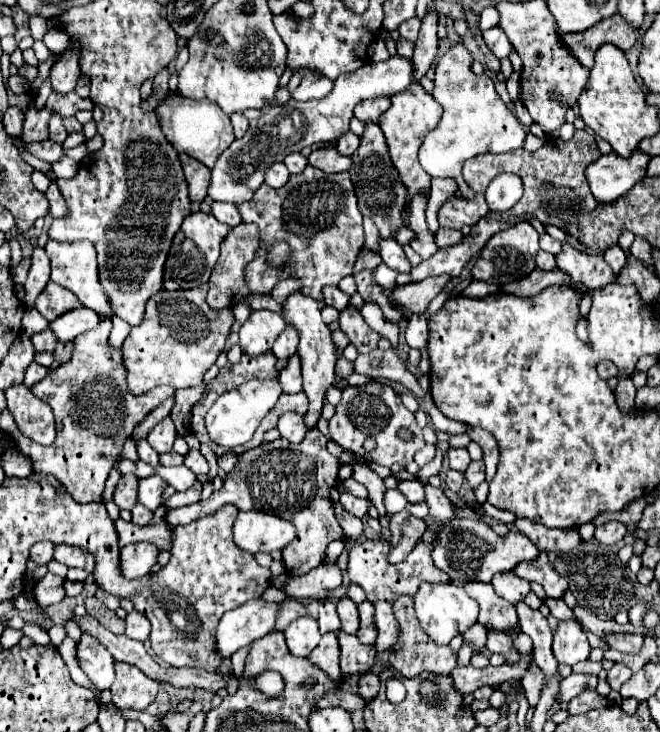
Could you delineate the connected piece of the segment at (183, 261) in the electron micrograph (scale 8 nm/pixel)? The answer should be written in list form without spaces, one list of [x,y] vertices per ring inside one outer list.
[[[192,213],[182,221],[182,227],[178,229],[166,265],[164,265],[164,285],[162,289],[166,291],[176,291],[176,289],[194,289],[204,283],[208,283],[208,277],[212,273],[212,267],[218,261],[220,255],[220,243],[228,235],[230,227],[220,223],[212,213]]]

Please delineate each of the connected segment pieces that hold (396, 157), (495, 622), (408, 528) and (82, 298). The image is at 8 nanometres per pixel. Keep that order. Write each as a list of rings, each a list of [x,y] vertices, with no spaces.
[[[414,83],[414,85],[410,85],[410,89],[406,89],[406,93],[396,93],[392,97],[392,105],[378,119],[378,123],[380,123],[382,131],[384,131],[388,149],[390,149],[390,159],[392,159],[394,167],[398,169],[402,183],[406,183],[406,189],[408,189],[406,205],[410,203],[410,199],[416,193],[424,193],[424,195],[430,193],[430,179],[432,177],[420,167],[418,149],[420,149],[426,133],[430,129],[434,129],[436,123],[440,121],[440,115],[442,115],[442,105],[430,93],[426,93],[422,89],[422,85]]]
[[[470,581],[464,585],[464,589],[480,605],[480,617],[478,617],[480,625],[484,625],[486,629],[498,629],[500,633],[508,633],[508,631],[512,631],[514,635],[522,633],[518,625],[516,607],[504,601],[502,597],[498,597],[490,583]]]
[[[406,509],[390,517],[390,553],[388,561],[398,563],[404,561],[406,555],[414,549],[414,545],[426,533],[426,521],[412,517]]]
[[[48,241],[46,243],[46,253],[52,261],[52,281],[70,289],[78,301],[88,307],[88,309],[94,309],[96,313],[100,315],[106,315],[106,317],[112,317],[112,309],[110,309],[110,301],[100,285],[100,279],[98,279],[98,265],[96,265],[96,249],[90,241],[74,241],[74,243],[58,243],[58,241]]]

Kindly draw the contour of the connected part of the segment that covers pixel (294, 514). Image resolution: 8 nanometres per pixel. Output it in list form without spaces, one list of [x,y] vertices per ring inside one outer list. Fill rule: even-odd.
[[[310,429],[306,439],[298,445],[280,437],[242,453],[238,457],[238,465],[226,475],[222,489],[196,505],[168,511],[166,523],[170,527],[178,527],[204,515],[212,515],[228,503],[236,505],[240,511],[264,511],[284,517],[298,529],[294,541],[282,551],[286,573],[298,577],[306,575],[324,563],[326,545],[334,539],[342,539],[342,529],[334,517],[334,503],[330,499],[330,489],[338,481],[340,461],[326,451],[326,441],[328,439],[318,429]]]

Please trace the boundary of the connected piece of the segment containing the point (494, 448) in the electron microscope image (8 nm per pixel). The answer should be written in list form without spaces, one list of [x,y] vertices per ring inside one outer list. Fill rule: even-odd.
[[[470,427],[466,433],[468,433],[468,437],[470,437],[474,443],[478,443],[478,445],[482,447],[482,451],[484,451],[486,481],[490,483],[492,477],[496,475],[496,465],[498,465],[498,455],[500,455],[498,443],[496,443],[496,439],[492,437],[492,433],[488,433],[488,431],[484,431],[484,429],[478,429],[478,427]]]

